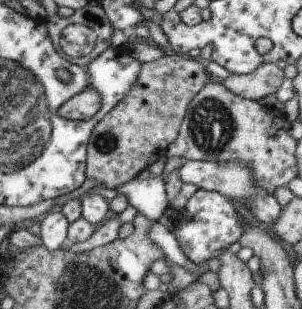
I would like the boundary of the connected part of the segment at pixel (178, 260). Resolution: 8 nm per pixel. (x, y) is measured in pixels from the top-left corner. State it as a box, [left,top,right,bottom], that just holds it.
[145,221,206,276]

